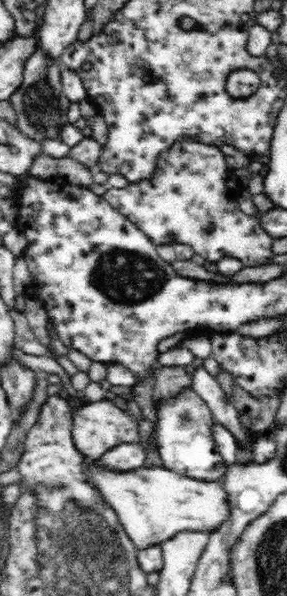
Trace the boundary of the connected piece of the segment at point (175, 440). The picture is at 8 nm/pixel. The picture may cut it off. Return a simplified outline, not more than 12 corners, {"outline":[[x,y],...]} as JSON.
{"outline":[[191,386],[154,402],[161,465],[218,481],[212,409]]}

